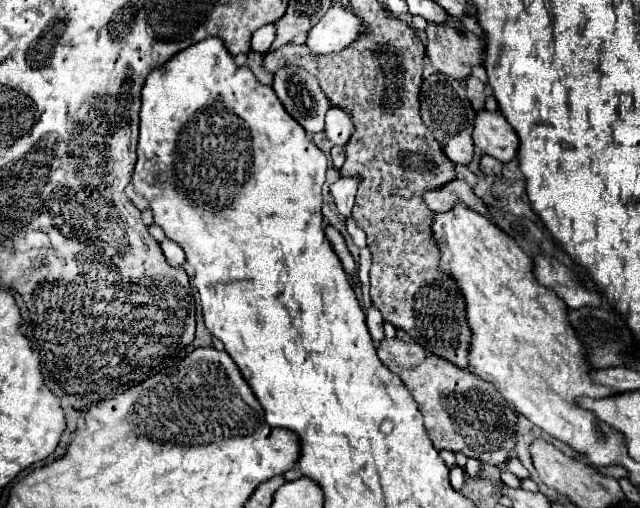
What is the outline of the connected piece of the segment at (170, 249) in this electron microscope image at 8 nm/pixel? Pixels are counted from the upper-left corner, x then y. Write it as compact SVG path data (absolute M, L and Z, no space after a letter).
M165 238L159 246L161 246L161 250L163 250L163 254L165 254L165 258L167 258L167 262L169 262L171 266L183 266L185 254L183 254L183 250L181 250L179 244L175 244L173 240Z

